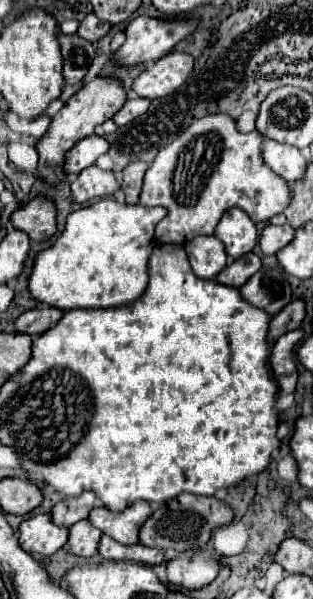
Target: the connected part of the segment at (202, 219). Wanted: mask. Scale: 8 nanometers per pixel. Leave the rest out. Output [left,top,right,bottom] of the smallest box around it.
[140,114,290,244]

